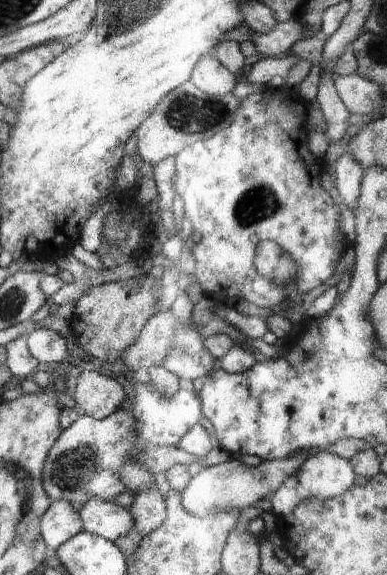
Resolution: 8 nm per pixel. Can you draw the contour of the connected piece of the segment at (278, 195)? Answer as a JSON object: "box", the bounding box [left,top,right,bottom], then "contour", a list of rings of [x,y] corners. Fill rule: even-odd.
{"box":[173,88,345,309],"contour":[[[279,88],[273,89],[268,93],[266,91],[252,92],[249,96],[240,101],[241,104],[230,125],[226,126],[222,131],[215,133],[210,139],[198,140],[192,145],[186,145],[178,155],[175,155],[175,172],[173,174],[173,189],[175,190],[175,195],[182,199],[184,214],[190,219],[192,225],[191,234],[194,247],[191,248],[191,251],[194,255],[194,259],[196,259],[195,276],[201,289],[208,295],[218,295],[218,297],[226,295],[230,301],[236,301],[236,296],[238,296],[239,300],[242,299],[242,301],[247,301],[248,303],[252,303],[252,305],[269,309],[278,308],[287,302],[287,300],[290,300],[292,296],[301,295],[324,284],[326,280],[334,275],[335,270],[338,268],[336,265],[344,259],[343,254],[345,253],[344,245],[342,244],[345,234],[342,231],[342,212],[339,209],[339,205],[334,203],[330,193],[322,187],[319,175],[310,173],[310,185],[308,185],[308,169],[306,169],[306,163],[304,163],[304,159],[300,157],[300,153],[298,153],[298,149],[296,149],[296,141],[300,143],[299,137],[302,137],[302,131],[307,131],[306,125],[304,124],[304,119],[306,119],[307,116],[307,106],[304,105],[304,107],[298,108],[298,111],[296,111],[296,109],[294,109],[296,103],[282,103],[280,95],[276,93],[277,90],[279,90]],[[270,237],[272,237],[272,240],[276,241],[276,243],[294,259],[294,263],[296,263],[298,273],[296,273],[296,281],[294,281],[292,285],[284,285],[284,287],[274,285],[270,279],[258,275],[258,271],[256,271],[255,256],[258,244],[260,244],[261,241],[270,239]]]}

